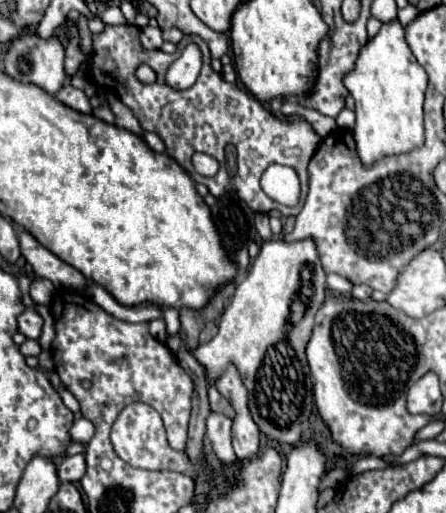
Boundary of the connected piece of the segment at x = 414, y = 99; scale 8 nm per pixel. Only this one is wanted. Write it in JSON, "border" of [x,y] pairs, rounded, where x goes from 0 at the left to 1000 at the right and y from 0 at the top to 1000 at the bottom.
{"border":[[[895,41],[863,45],[809,96],[796,135],[774,150],[774,170],[800,205],[791,267],[814,326],[832,326],[868,302],[917,298],[948,283],[953,166],[953,138],[926,119],[926,103],[917,103],[917,88],[908,88],[908,57]]]}

